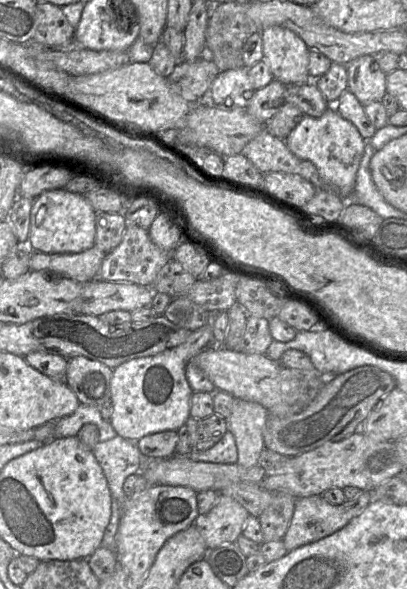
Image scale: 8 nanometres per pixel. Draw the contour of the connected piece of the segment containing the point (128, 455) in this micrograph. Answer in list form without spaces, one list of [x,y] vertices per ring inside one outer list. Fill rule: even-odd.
[[[117,435],[110,440],[99,441],[92,452],[104,472],[112,498],[124,506],[124,481],[141,471],[142,453],[137,441],[128,441]]]

